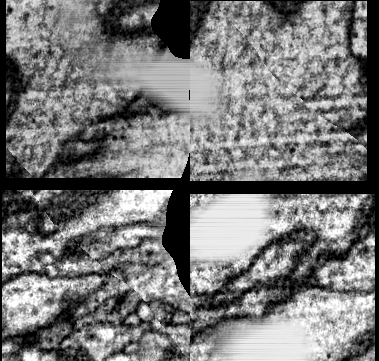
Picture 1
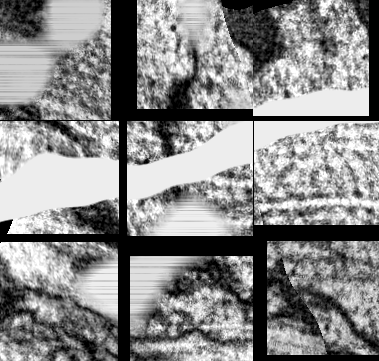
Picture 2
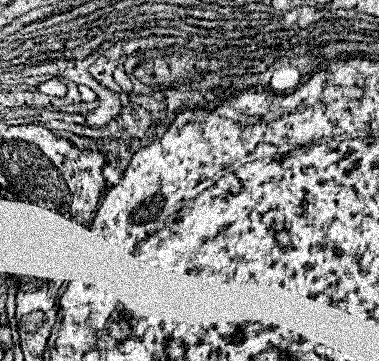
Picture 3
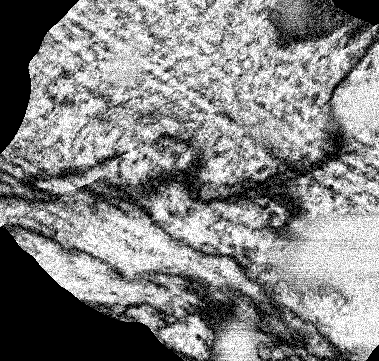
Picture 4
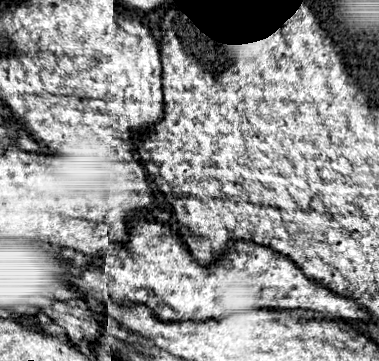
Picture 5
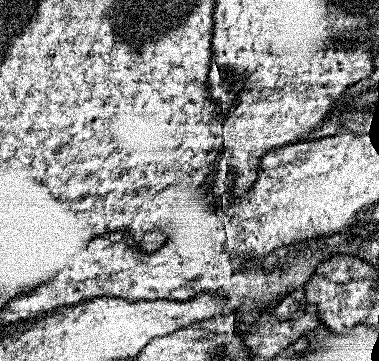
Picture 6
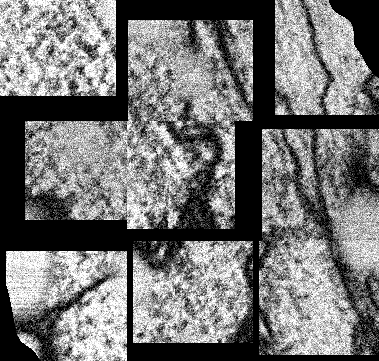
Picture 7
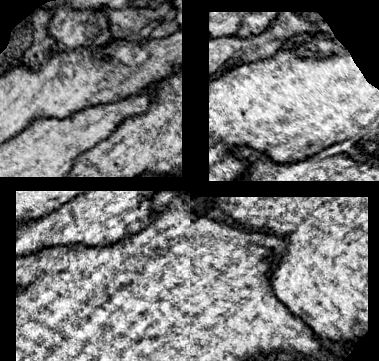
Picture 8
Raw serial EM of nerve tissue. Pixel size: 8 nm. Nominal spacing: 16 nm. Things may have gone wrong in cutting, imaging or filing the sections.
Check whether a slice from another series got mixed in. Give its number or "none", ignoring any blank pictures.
3

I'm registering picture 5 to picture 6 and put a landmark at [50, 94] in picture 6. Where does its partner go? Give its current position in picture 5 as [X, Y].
[292, 108]

